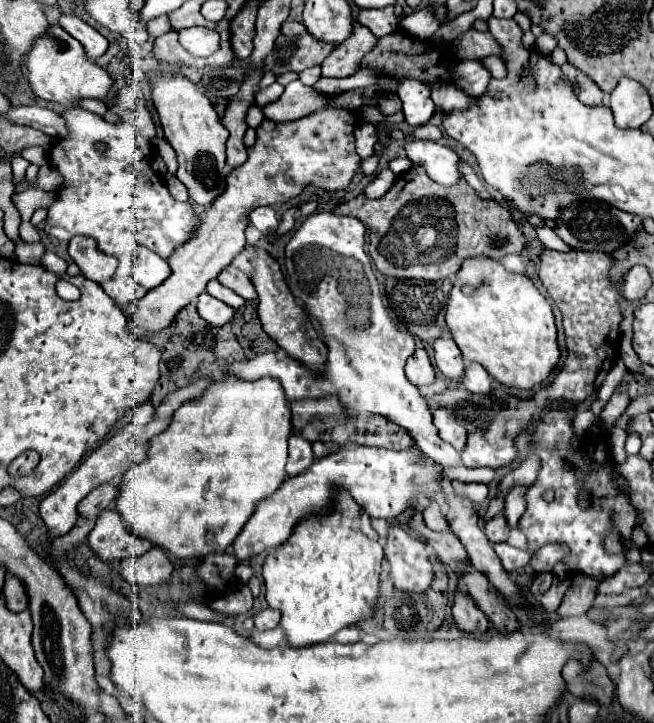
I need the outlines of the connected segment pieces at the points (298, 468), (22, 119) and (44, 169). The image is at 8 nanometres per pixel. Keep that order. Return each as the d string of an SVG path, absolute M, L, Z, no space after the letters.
M291 434L289 436L289 462L287 462L289 476L297 476L297 474L305 472L311 464L313 464L311 442L297 434Z
M13 106L7 110L5 118L13 124L37 128L53 138L61 138L61 134L65 134L65 122L61 122L61 116L41 106Z
M49 164L41 166L33 187L47 190L47 192L55 192L55 190L59 190L59 186L61 186L61 174Z

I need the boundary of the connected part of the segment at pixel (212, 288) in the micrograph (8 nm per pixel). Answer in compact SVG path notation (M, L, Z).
M211 280L209 284L207 284L207 292L211 294L211 296L215 296L217 300L221 300L221 302L225 302L225 304L229 304L231 308L241 308L243 304L245 304L245 300L241 300L239 298L239 294L235 294L233 290L229 290L229 288L225 288L223 284L219 284L217 280Z

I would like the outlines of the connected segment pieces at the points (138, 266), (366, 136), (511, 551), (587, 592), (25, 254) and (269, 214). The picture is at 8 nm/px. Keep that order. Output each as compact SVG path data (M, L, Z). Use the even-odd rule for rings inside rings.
M139 248L137 258L135 258L133 276L145 290L151 290L151 288L163 284L171 276L171 268L169 268L167 260L161 260L151 250Z
M361 122L357 126L357 154L361 154L361 158L369 158L373 154L373 146L377 142L377 130L373 124L369 122Z
M503 542L503 544L493 544L493 550L495 550L495 554L499 556L499 560L501 560L501 564L503 564L503 568L505 568L507 572L521 570L521 568L525 568L525 566L529 564L529 560L531 560L531 554L529 554L527 550L513 548L513 546L509 546L507 542Z
M577 574L571 582L571 586L567 588L563 602L557 608L557 614L561 618L567 616L581 616L589 610L589 606L593 604L593 598L597 596L597 586L601 580L597 578L585 578L581 574Z
M17 240L15 242L15 254L17 254L17 260L23 262L23 264L41 264L41 258L45 254L45 244L39 242L39 244L29 244L25 240Z
M261 206L261 208L253 210L253 214L249 216L249 220L265 236L275 236L277 226L279 226L277 214L275 214L275 210L271 206Z

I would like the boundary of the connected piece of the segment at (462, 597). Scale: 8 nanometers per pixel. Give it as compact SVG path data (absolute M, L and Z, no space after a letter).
M457 588L455 592L455 604L453 604L453 618L457 622L457 626L465 632L473 632L473 634L481 634L489 630L489 620L487 616L479 610L479 606L475 604L475 600Z

